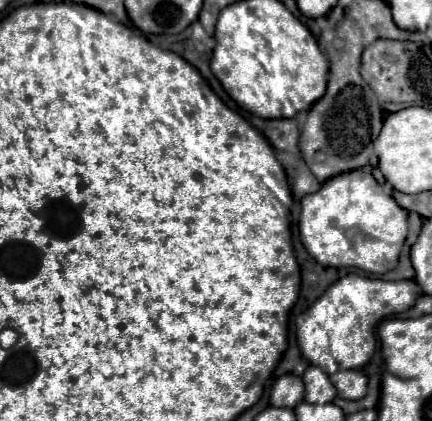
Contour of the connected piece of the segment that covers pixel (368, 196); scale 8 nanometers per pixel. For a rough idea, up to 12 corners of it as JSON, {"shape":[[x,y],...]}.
{"shape":[[367,171],[301,201],[323,267],[397,267],[407,211]]}

